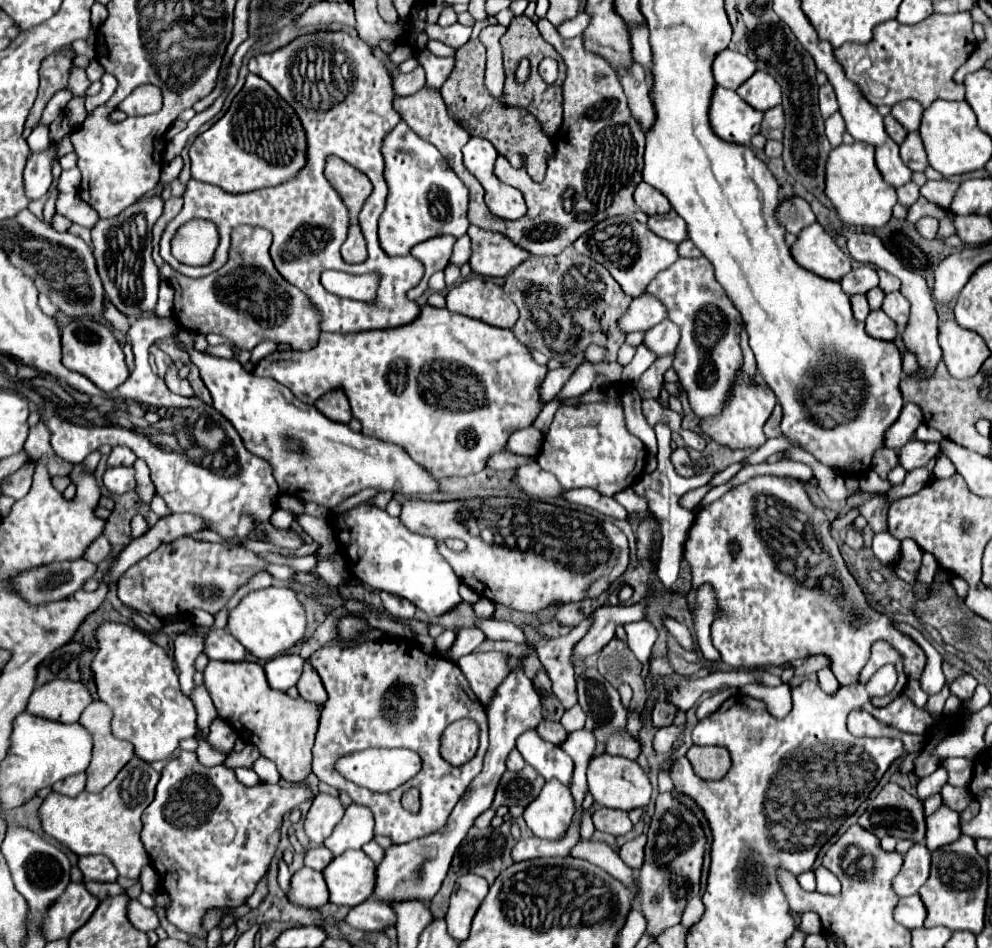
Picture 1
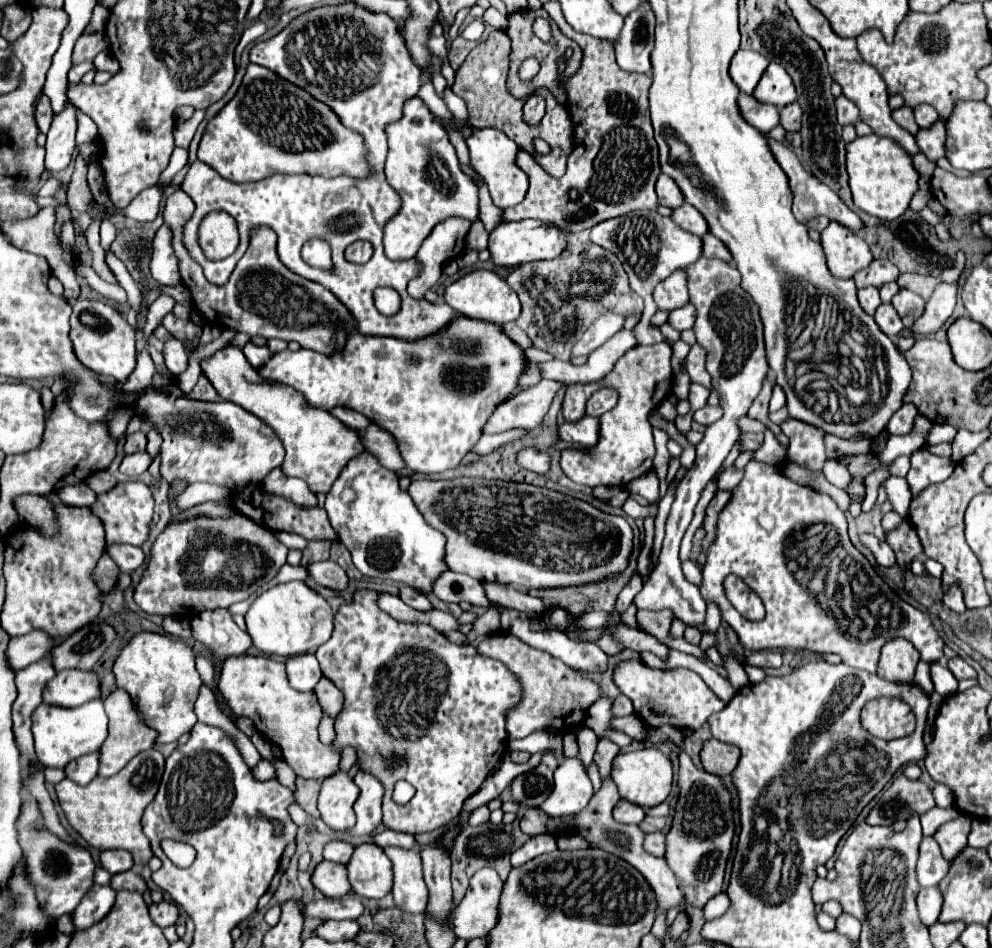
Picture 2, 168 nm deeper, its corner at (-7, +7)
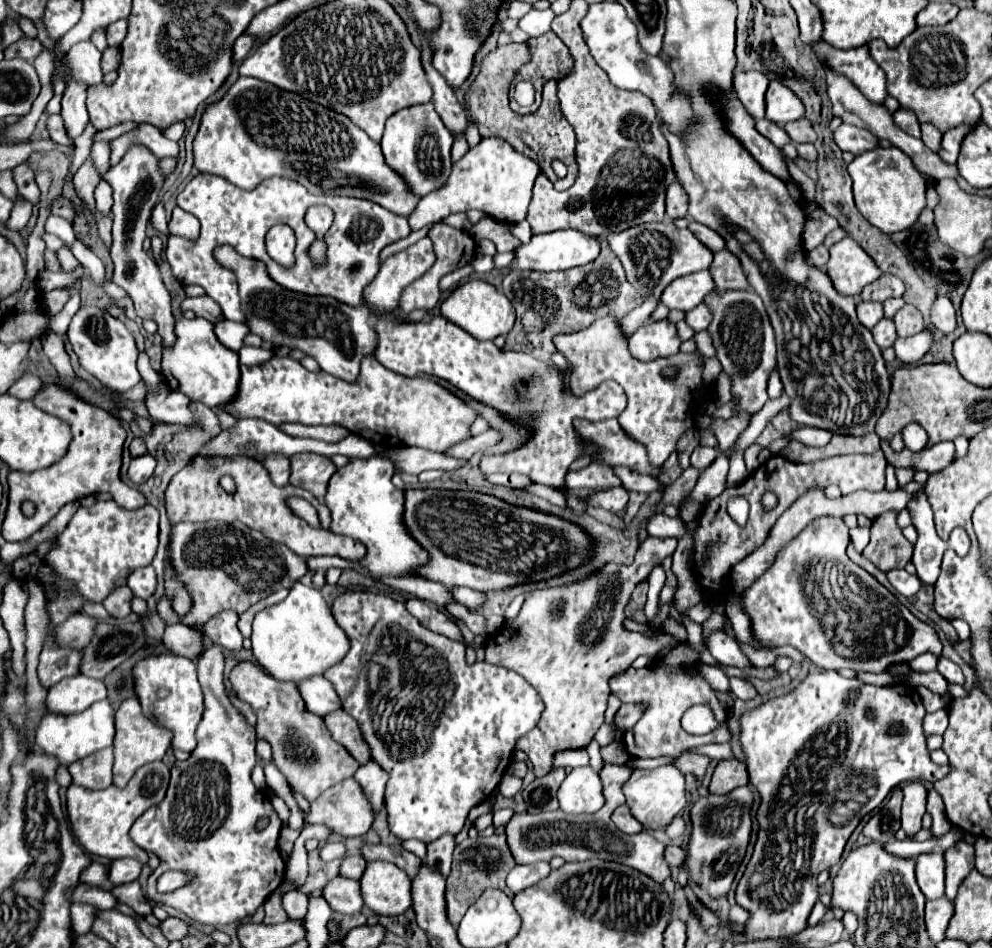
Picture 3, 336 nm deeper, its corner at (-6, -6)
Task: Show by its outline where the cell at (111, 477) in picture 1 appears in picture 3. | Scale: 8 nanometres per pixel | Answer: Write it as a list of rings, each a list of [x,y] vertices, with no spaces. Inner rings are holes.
[[[143,454],[143,456],[131,460],[129,478],[135,484],[141,484],[141,482],[147,482],[149,480],[149,476],[153,474],[153,470],[155,470],[155,458],[151,454]]]

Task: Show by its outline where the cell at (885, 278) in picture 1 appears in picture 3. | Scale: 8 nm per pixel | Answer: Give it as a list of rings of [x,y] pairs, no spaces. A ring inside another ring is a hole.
[[[939,296],[935,300],[935,306],[931,310],[931,322],[943,332],[943,334],[951,334],[957,326],[957,318],[955,318],[955,308],[951,304],[949,298]]]

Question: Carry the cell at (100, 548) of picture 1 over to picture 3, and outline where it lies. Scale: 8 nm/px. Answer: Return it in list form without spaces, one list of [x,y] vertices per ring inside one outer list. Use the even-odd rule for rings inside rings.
[[[147,566],[143,570],[135,570],[135,574],[131,574],[127,586],[131,588],[131,592],[137,596],[137,598],[151,598],[155,588],[157,588],[157,576],[155,576],[155,570],[153,566]]]

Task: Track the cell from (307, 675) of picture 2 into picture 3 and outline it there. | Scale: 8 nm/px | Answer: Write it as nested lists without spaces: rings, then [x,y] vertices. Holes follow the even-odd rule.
[[[323,676],[311,678],[311,682],[303,682],[303,686],[299,686],[299,690],[301,690],[301,696],[303,696],[309,712],[313,712],[313,714],[327,716],[341,708],[341,700],[339,700],[333,684]]]

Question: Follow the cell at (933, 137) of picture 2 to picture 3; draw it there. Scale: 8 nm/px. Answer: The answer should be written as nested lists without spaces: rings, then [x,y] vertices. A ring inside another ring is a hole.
[[[955,126],[951,130],[947,130],[943,134],[943,142],[941,142],[941,152],[939,156],[945,160],[945,162],[951,162],[955,164],[957,162],[957,156],[959,156],[959,150],[961,150],[961,142],[963,138],[973,130],[973,126]]]

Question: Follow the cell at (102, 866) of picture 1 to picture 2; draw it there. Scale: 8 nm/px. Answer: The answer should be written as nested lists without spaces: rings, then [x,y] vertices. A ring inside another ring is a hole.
[[[116,849],[116,851],[102,851],[100,853],[100,863],[112,875],[116,875],[120,871],[128,871],[134,865],[130,853],[128,851],[120,851],[120,849]]]

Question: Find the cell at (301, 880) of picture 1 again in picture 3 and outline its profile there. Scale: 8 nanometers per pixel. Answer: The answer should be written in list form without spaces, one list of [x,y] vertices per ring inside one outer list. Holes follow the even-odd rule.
[[[343,876],[333,878],[325,888],[323,888],[323,898],[331,906],[333,912],[353,916],[359,914],[363,908],[363,896],[361,896],[361,886],[357,880],[347,880]]]

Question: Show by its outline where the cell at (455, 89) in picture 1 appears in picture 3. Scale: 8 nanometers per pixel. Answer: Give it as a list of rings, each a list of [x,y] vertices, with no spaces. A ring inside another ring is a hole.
[[[505,44],[499,46],[497,50],[493,50],[491,54],[485,56],[483,64],[481,64],[481,74],[477,76],[477,80],[473,82],[471,90],[467,92],[465,100],[467,100],[467,112],[471,116],[471,120],[477,124],[479,134],[483,138],[489,136],[497,136],[507,140],[511,146],[517,146],[517,142],[523,142],[529,150],[533,150],[539,156],[539,166],[543,170],[543,174],[553,182],[553,186],[557,190],[567,190],[573,186],[575,178],[577,178],[577,162],[575,162],[575,130],[573,126],[567,122],[567,118],[563,116],[561,108],[559,108],[559,98],[557,98],[557,80],[547,80],[543,87],[541,108],[535,114],[529,116],[521,116],[515,114],[509,108],[509,84],[513,80],[513,76],[517,74],[517,70],[527,64],[531,60],[529,48],[525,44]],[[553,160],[561,160],[567,166],[567,176],[559,178],[555,176],[551,162]]]

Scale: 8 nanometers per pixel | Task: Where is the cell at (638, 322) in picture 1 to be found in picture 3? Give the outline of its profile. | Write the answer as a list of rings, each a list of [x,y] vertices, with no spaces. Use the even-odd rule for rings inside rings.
[[[701,270],[701,272],[687,274],[687,276],[671,282],[671,286],[667,286],[665,292],[661,294],[661,302],[665,306],[669,306],[669,310],[677,308],[677,310],[689,312],[699,302],[703,302],[703,298],[707,294],[711,294],[713,290],[715,290],[715,282],[713,282],[709,270]]]

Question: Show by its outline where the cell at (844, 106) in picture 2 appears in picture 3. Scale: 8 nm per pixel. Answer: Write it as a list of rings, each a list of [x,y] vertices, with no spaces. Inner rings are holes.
[[[841,124],[835,130],[835,142],[843,152],[853,152],[857,156],[857,154],[863,154],[867,150],[877,148],[879,138],[875,134],[871,134],[869,130],[861,130],[857,126]]]

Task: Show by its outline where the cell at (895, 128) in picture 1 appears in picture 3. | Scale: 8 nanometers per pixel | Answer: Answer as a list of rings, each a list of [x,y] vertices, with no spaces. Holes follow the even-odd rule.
[[[899,108],[899,110],[893,114],[893,118],[895,118],[895,124],[897,124],[901,130],[905,130],[907,134],[911,134],[911,136],[915,136],[915,138],[921,136],[919,120],[917,120],[917,116],[915,116],[911,110]]]

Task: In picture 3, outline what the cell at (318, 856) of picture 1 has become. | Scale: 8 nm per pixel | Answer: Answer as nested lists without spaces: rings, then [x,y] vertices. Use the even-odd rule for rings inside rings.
[[[345,856],[341,864],[341,876],[359,880],[367,868],[367,860],[363,856]]]

